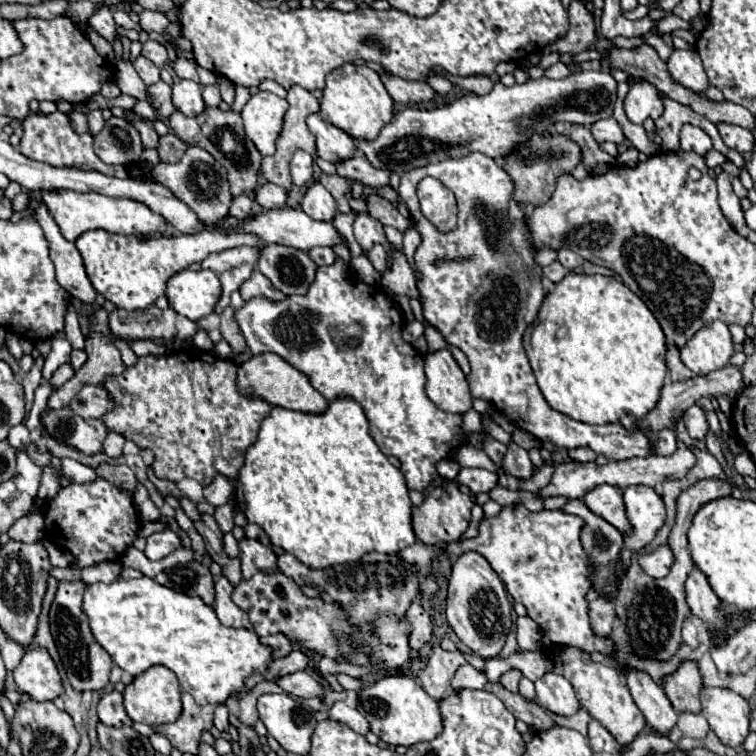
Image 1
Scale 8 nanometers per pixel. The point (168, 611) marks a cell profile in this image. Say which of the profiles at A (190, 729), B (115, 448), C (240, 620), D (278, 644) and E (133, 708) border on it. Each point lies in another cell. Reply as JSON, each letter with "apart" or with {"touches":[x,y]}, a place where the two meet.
{"A":{"touches":[195,699]},"B":"apart","C":{"touches":[228,626]},"D":{"touches":[267,646]},"E":{"touches":[167,668]}}

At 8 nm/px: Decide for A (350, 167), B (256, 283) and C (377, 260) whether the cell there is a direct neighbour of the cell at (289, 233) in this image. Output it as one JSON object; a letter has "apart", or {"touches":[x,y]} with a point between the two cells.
{"A":"apart","B":"apart","C":"apart"}

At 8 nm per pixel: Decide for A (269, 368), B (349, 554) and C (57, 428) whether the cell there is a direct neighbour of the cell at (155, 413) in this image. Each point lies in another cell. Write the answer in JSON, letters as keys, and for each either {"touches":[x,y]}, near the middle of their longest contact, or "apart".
{"A":{"touches":[246,394]},"B":{"touches":[251,445]},"C":{"touches":[104,424]}}

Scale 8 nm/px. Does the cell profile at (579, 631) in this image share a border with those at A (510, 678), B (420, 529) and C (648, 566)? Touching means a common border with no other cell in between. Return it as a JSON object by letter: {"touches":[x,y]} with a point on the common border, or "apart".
{"A":"apart","B":{"touches":[437,543]},"C":"apart"}

